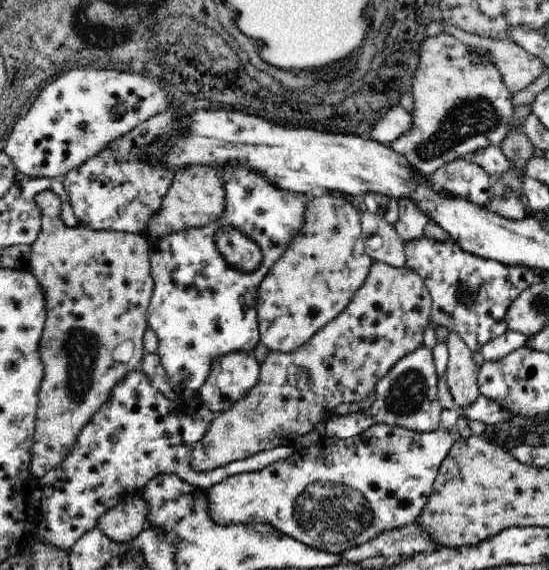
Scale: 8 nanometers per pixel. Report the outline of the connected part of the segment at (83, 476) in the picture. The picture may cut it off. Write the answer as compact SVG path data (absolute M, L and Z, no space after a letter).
M140 370L128 374L116 388L112 388L110 400L92 416L88 426L82 428L68 458L48 472L44 480L38 480L38 486L32 492L32 504L36 508L34 534L38 534L38 540L50 548L70 552L86 532L98 528L98 520L104 512L114 508L120 500L138 494L158 476L176 476L206 490L228 476L260 472L270 464L292 458L296 452L294 446L278 446L230 462L220 470L216 468L212 472L196 474L192 472L192 450L204 438L214 418L214 410L206 406L202 396L194 394L168 400L152 386L146 372Z

